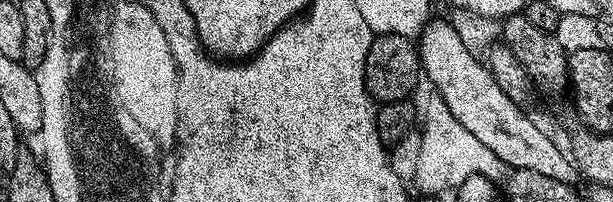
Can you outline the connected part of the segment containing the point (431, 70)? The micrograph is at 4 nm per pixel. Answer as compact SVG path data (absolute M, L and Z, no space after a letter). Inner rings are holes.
M435 18L425 25L419 36L419 53L422 71L443 94L444 107L510 169L533 170L558 181L576 183L579 171L568 153L537 129L530 115L509 98L496 78L466 50L448 21Z

